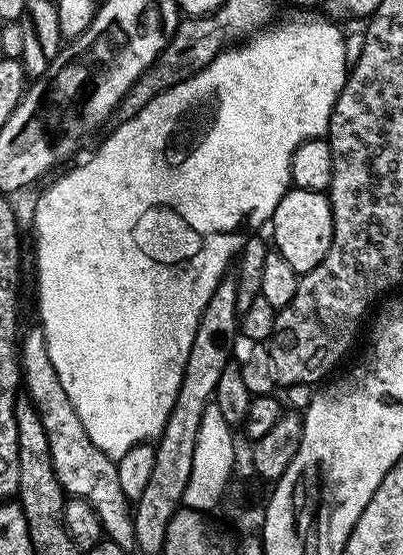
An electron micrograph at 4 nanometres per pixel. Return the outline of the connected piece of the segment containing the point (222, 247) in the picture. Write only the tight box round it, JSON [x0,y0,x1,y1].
[33,20,366,460]

